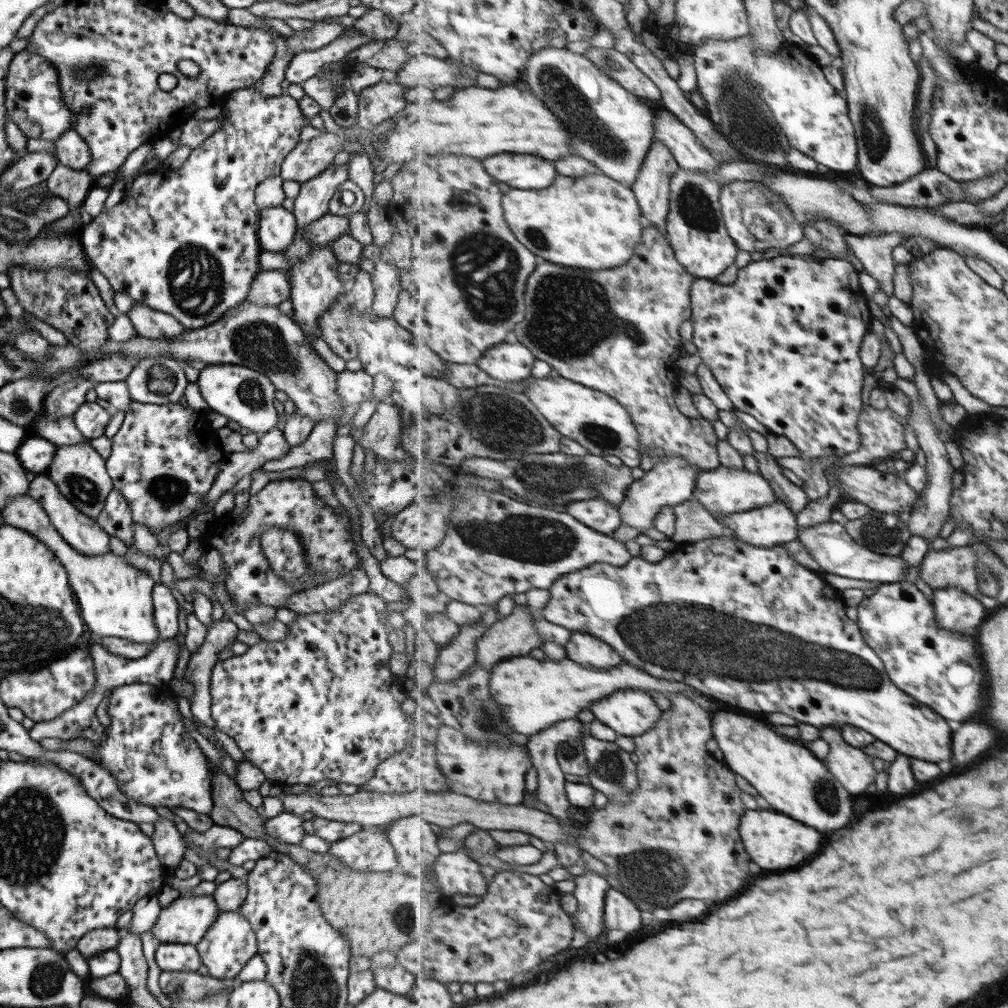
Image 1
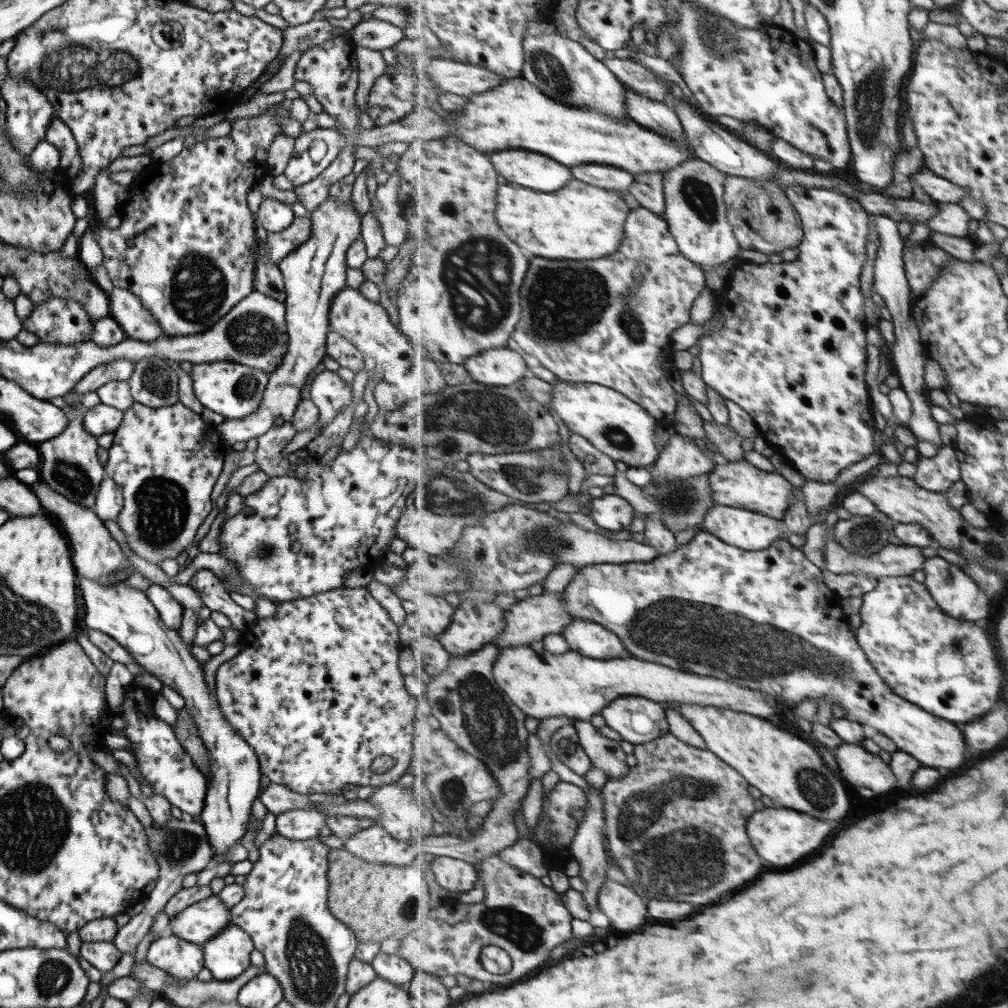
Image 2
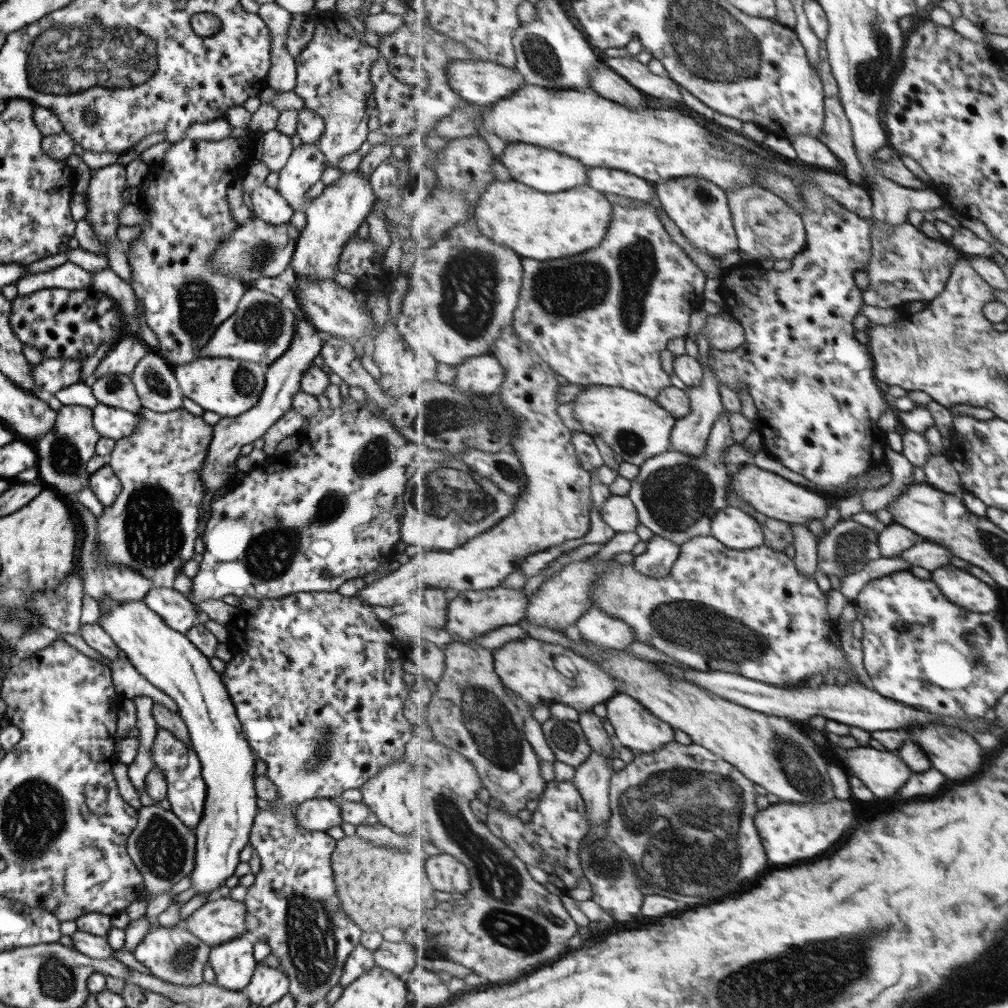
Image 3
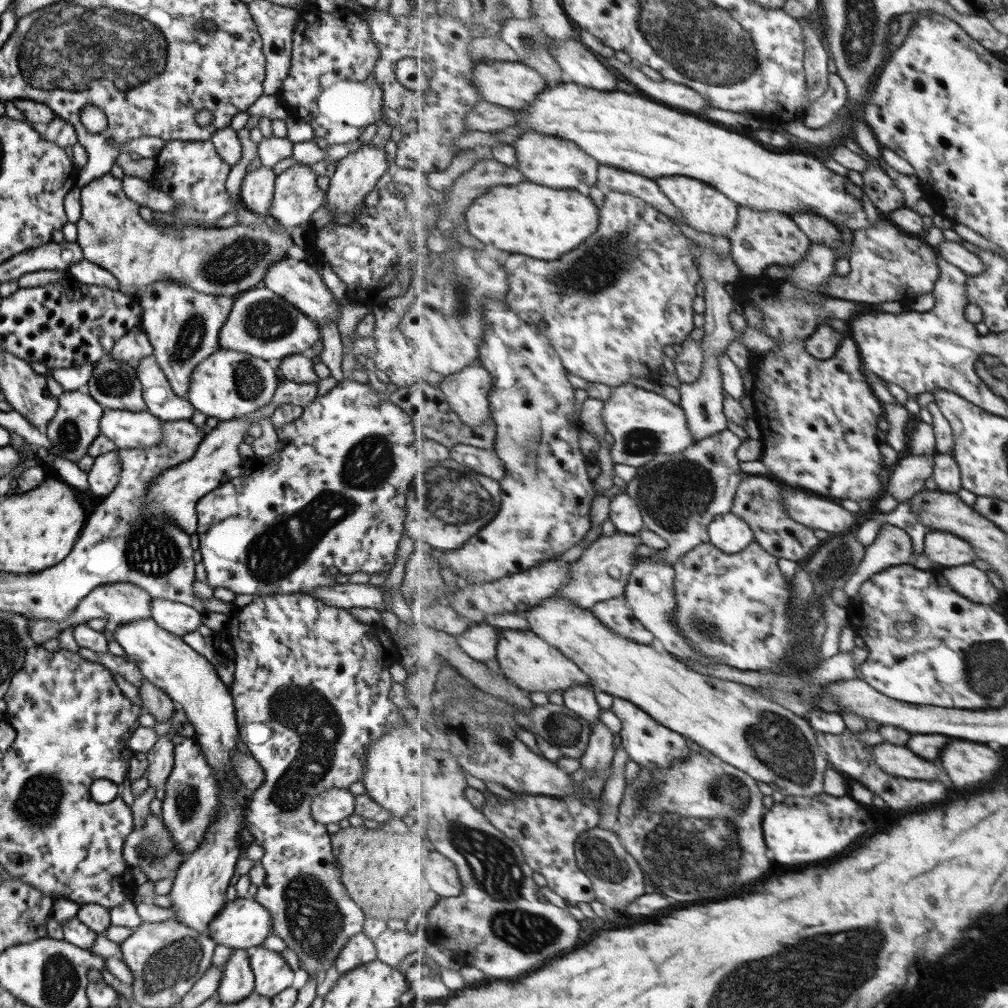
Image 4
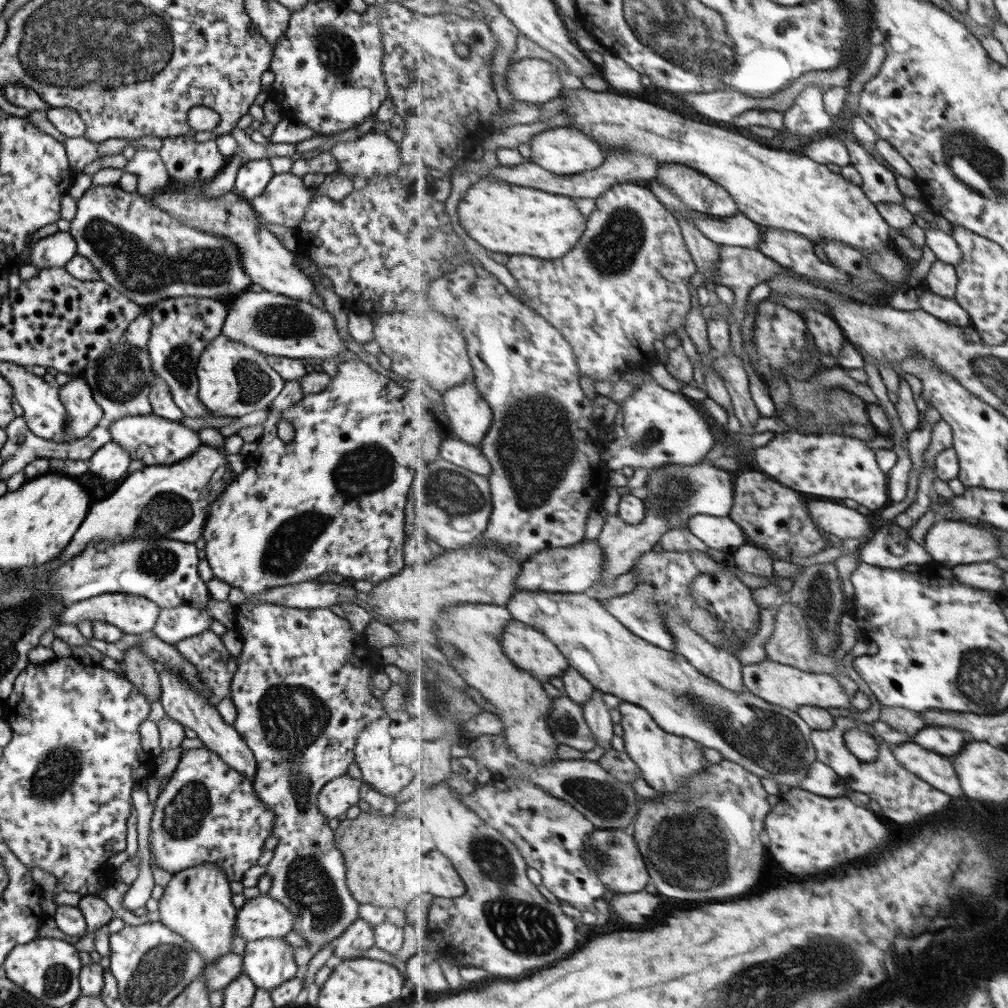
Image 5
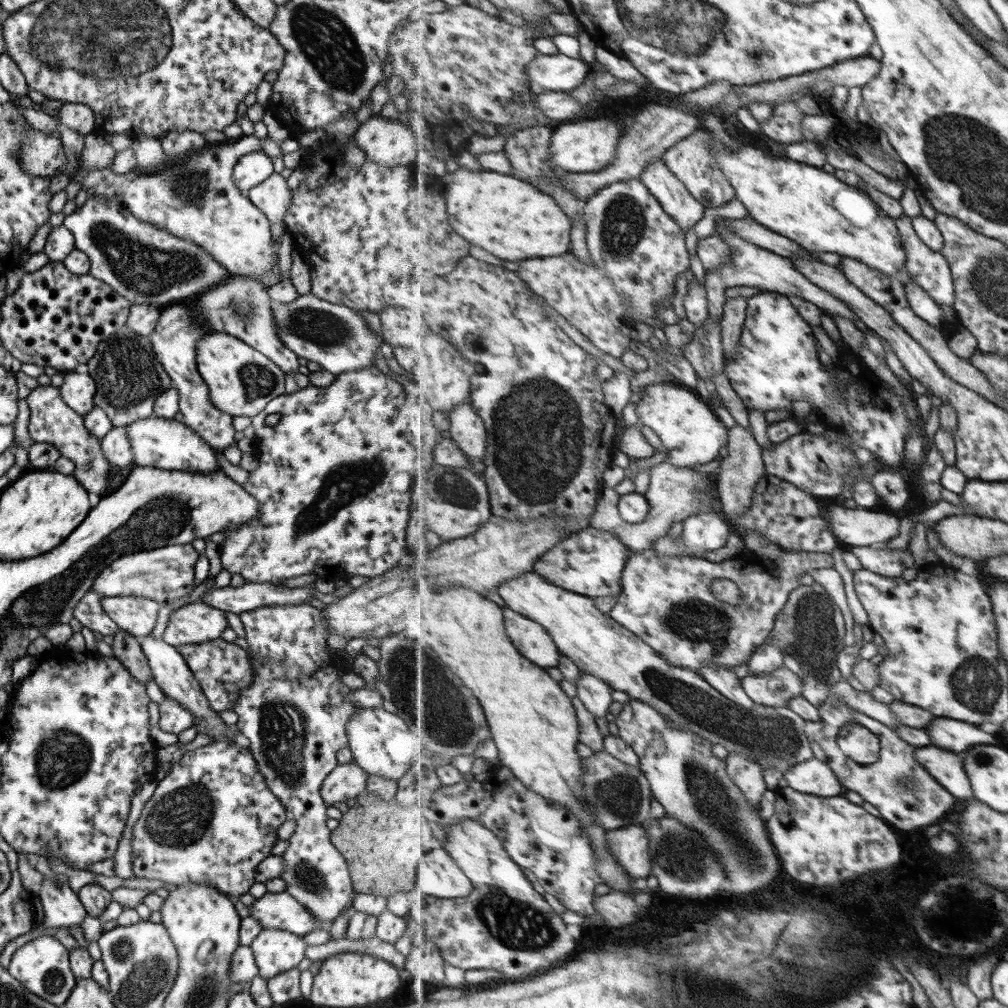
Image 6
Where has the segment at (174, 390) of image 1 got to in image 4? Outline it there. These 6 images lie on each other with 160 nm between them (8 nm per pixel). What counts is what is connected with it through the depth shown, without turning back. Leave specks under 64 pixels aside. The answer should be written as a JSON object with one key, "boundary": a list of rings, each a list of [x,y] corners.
{"boundary":[[[152,355],[134,363],[136,377],[141,385],[145,410],[160,421],[187,420],[194,408],[185,398],[179,398],[170,387],[166,376],[155,364]]]}

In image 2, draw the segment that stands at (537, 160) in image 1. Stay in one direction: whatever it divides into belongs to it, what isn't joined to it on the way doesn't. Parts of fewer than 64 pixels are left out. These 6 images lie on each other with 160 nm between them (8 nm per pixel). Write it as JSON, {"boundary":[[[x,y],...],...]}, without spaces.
{"boundary":[[[505,149],[489,155],[498,174],[507,182],[514,182],[533,190],[555,192],[574,178],[570,167],[559,164],[537,152]]]}

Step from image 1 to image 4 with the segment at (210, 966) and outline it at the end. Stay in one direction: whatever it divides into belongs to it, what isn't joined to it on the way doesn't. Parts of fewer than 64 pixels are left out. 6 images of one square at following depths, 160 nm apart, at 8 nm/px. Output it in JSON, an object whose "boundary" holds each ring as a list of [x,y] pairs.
{"boundary":[[[235,949],[221,970],[221,980],[216,991],[219,1001],[225,1006],[242,1001],[252,993],[254,977],[248,955],[246,949]]]}

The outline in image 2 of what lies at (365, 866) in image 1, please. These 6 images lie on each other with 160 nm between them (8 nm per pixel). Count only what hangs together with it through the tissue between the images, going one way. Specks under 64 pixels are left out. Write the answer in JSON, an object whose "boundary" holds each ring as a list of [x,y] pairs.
{"boundary":[[[489,643],[484,645],[483,650],[477,650],[469,656],[453,656],[445,672],[418,682],[427,691],[428,702],[431,702],[433,724],[445,731],[463,750],[482,759],[500,782],[501,794],[493,801],[493,808],[477,834],[467,843],[457,835],[451,836],[440,831],[425,838],[423,843],[414,843],[391,839],[381,825],[373,824],[343,840],[342,848],[373,864],[407,866],[418,859],[425,861],[445,855],[475,865],[518,842],[519,832],[513,823],[513,814],[516,810],[521,811],[521,800],[531,786],[531,757],[528,753],[530,734],[525,728],[527,715],[507,697],[495,680],[494,664],[500,649]]]}

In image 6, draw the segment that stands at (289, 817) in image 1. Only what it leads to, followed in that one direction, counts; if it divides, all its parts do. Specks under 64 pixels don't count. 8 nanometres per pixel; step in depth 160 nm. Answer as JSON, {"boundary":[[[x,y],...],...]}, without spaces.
{"boundary":[[[355,763],[337,764],[321,783],[319,794],[325,806],[335,802],[345,802],[348,798],[357,797],[364,792],[367,773]]]}

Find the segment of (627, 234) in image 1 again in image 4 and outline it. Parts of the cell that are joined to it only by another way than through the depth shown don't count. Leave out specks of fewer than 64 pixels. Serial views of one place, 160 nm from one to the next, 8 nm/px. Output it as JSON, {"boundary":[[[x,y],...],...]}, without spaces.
{"boundary":[[[533,182],[491,187],[465,212],[468,232],[499,250],[527,254],[539,260],[557,260],[563,254],[577,250],[599,229],[599,206],[593,198],[577,190],[585,192],[584,189],[555,190]]]}

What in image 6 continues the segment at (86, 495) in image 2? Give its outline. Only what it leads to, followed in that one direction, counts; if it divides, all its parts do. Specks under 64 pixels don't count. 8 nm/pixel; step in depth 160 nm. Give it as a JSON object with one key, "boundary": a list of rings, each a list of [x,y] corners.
{"boundary":[[[74,370],[62,373],[62,377],[63,382],[57,388],[61,400],[83,418],[94,407],[93,379],[87,373],[76,373]]]}

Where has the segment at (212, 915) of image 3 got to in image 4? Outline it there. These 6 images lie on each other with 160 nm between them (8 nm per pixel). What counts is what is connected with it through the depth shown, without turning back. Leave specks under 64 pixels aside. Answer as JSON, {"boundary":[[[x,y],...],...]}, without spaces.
{"boundary":[[[236,898],[208,922],[206,934],[216,944],[249,950],[272,934],[268,910],[253,898]]]}

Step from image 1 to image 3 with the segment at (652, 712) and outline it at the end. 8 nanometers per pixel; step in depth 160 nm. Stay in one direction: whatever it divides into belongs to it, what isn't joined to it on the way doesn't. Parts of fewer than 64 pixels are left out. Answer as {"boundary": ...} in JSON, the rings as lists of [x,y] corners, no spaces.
{"boundary":[[[617,694],[606,709],[618,740],[634,754],[654,753],[675,742],[674,728],[629,694]]]}

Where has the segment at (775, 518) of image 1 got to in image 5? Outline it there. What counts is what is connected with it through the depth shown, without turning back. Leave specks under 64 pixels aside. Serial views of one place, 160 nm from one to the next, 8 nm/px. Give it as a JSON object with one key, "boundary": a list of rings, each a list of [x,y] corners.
{"boundary":[[[695,515],[689,524],[691,532],[710,548],[734,554],[738,548],[750,543],[746,531],[730,516]]]}

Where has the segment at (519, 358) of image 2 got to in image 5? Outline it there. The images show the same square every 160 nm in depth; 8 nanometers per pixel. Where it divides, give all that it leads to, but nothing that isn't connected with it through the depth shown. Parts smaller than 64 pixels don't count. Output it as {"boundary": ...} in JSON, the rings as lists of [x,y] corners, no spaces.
{"boundary":[[[474,377],[454,387],[449,387],[439,396],[446,406],[454,433],[462,441],[481,446],[494,421],[493,409],[481,396]]]}

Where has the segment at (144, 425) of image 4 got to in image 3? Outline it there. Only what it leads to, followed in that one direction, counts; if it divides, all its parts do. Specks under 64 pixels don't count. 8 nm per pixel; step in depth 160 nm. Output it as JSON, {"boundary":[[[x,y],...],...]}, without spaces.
{"boundary":[[[101,403],[91,409],[92,425],[100,437],[112,438],[114,441],[129,437],[136,425],[135,413],[113,408]]]}

